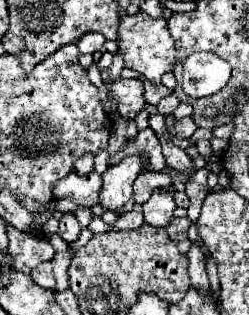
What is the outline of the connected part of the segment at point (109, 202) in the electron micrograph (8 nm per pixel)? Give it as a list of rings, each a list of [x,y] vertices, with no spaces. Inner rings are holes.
[[[127,156],[115,166],[109,166],[103,172],[103,190],[101,206],[105,210],[119,210],[133,196],[133,182],[141,174],[141,156]]]

